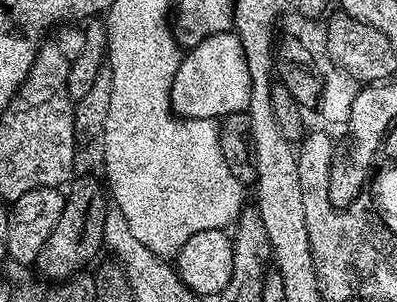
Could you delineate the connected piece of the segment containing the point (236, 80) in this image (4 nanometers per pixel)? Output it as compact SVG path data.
M235 31L219 32L187 49L172 83L172 110L186 120L215 120L243 112L250 102L250 70L240 37Z

